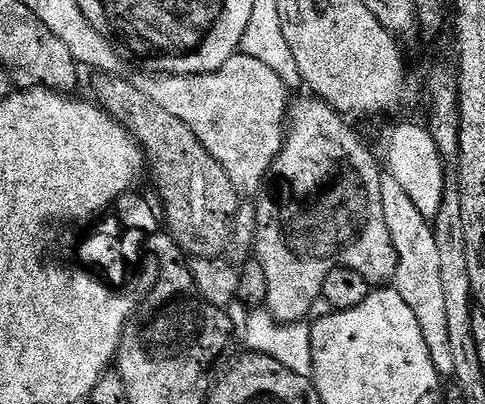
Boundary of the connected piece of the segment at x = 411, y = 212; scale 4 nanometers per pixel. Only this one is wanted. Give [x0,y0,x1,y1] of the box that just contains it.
[380,174,442,291]

